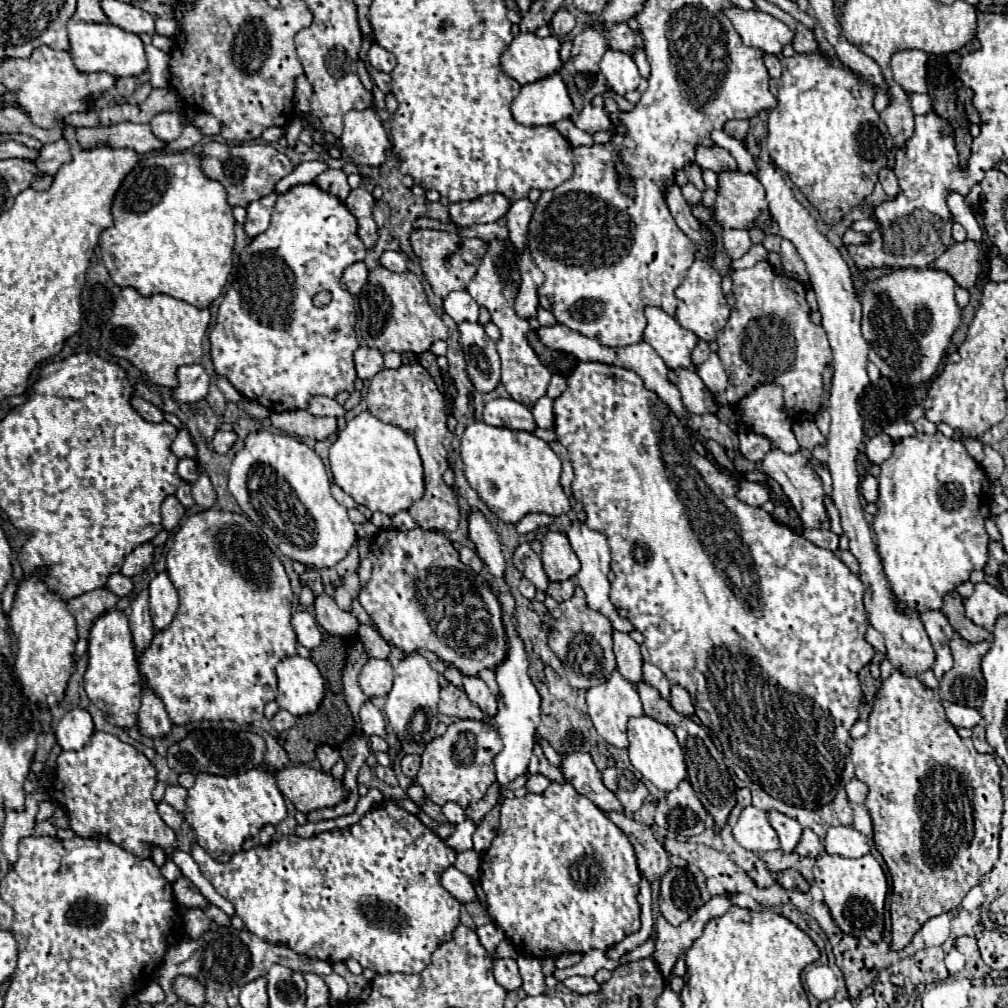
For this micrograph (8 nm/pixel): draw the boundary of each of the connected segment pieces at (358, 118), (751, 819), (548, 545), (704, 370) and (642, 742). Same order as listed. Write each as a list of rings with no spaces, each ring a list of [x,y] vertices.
[[[374,107],[344,115],[344,133],[340,137],[340,145],[342,153],[358,165],[378,167],[386,161],[390,141]]]
[[[746,807],[734,827],[734,839],[752,853],[766,853],[778,849],[776,831],[768,823],[768,813],[756,807]]]
[[[550,531],[542,541],[542,565],[550,581],[566,581],[580,571],[580,561],[564,533]]]
[[[710,353],[708,361],[704,361],[704,365],[700,365],[700,367],[696,367],[696,373],[700,375],[704,385],[712,393],[722,393],[728,389],[728,375],[726,375],[722,361],[716,353]]]
[[[642,715],[638,719],[628,721],[628,739],[630,739],[628,755],[632,765],[644,775],[644,779],[648,779],[660,791],[672,791],[686,779],[684,753],[678,745],[676,735],[666,725],[654,721],[648,715]]]

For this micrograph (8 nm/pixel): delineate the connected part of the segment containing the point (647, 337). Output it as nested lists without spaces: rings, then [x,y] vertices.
[[[648,307],[646,319],[648,325],[644,331],[644,341],[654,347],[668,369],[692,369],[694,365],[690,355],[698,343],[698,337],[692,331],[682,329],[680,323],[662,309]]]

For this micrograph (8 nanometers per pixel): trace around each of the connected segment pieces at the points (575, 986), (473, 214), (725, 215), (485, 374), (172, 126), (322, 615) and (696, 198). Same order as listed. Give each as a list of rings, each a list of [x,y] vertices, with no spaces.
[[[568,977],[564,985],[574,993],[598,993],[600,985],[594,981],[594,977]]]
[[[490,193],[484,197],[478,197],[476,201],[460,201],[448,205],[450,223],[454,223],[458,229],[470,227],[474,223],[492,223],[506,215],[510,207],[510,201],[506,197],[500,197],[500,193]]]
[[[724,171],[718,175],[718,183],[718,199],[712,215],[724,229],[750,229],[752,221],[768,211],[764,187],[754,175]]]
[[[468,321],[460,323],[460,343],[462,343],[462,351],[464,351],[464,357],[466,357],[466,371],[468,371],[468,377],[474,385],[476,391],[480,393],[490,393],[496,389],[496,385],[500,383],[500,357],[496,353],[496,341],[492,341],[486,333],[484,333],[484,327],[482,325],[472,325]]]
[[[158,113],[152,121],[150,121],[152,133],[160,139],[160,141],[174,141],[180,137],[182,133],[182,123],[180,123],[180,115],[178,113]]]
[[[322,593],[316,597],[314,609],[316,609],[318,623],[328,633],[332,633],[336,637],[350,637],[358,631],[358,625],[360,625],[358,619],[354,615],[350,615],[348,611],[342,611],[328,593]]]
[[[688,183],[686,187],[682,187],[682,195],[686,197],[686,201],[690,205],[702,205],[702,193],[692,183]]]

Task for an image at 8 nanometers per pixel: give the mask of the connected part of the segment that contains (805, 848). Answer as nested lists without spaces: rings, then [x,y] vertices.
[[[804,829],[796,853],[802,857],[818,857],[822,855],[822,851],[824,851],[824,843],[820,841],[820,837],[812,829]]]

